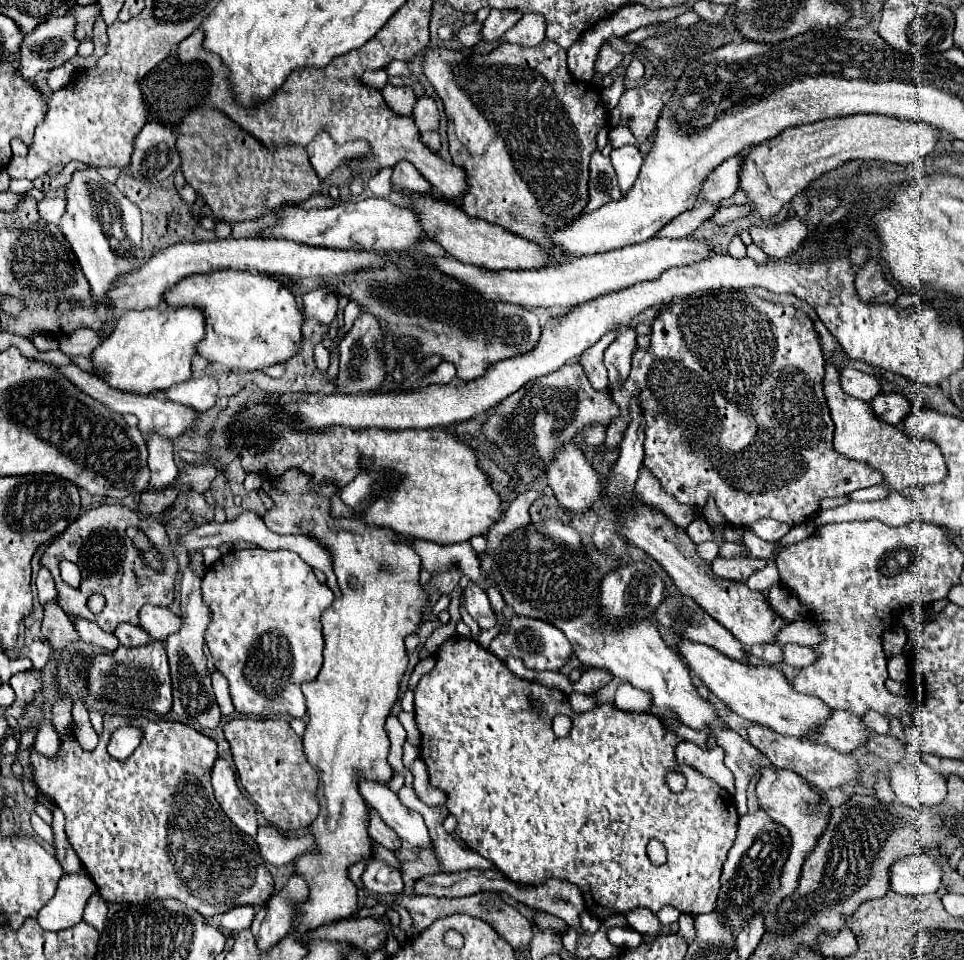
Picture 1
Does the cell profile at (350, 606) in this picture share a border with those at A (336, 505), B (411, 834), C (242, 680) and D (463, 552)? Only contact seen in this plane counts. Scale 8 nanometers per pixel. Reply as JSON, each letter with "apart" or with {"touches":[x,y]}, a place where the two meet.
{"A":{"touches":[334,516]},"B":{"touches":[361,793]},"C":{"touches":[322,659]},"D":{"touches":[415,552]}}

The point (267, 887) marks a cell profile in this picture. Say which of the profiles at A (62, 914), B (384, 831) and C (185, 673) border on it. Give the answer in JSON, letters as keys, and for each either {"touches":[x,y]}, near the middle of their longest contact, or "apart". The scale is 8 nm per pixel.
{"A":{"touches":[91,878]},"B":"apart","C":{"touches":[185,724]}}

